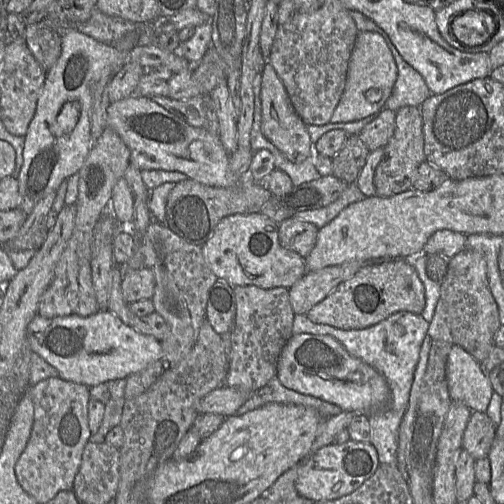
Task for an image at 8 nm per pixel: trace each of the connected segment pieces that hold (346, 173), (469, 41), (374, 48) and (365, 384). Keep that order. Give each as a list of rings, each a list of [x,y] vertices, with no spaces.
[[[359,135],[348,136],[342,149],[331,158],[332,175],[346,183],[355,183],[369,152]]]
[[[466,11],[454,18],[451,29],[458,41],[474,47],[489,40],[493,34],[494,21],[486,13]]]
[[[371,31],[359,32],[349,60],[344,92],[330,123],[347,123],[377,115],[390,97],[397,78],[397,66],[383,37]]]
[[[297,334],[283,347],[276,377],[283,386],[339,406],[355,414],[370,414],[381,409],[389,399],[384,376],[372,366],[350,355],[343,345],[329,335]]]

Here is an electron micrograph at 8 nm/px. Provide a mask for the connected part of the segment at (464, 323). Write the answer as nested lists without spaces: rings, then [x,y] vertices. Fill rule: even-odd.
[[[463,249],[448,260],[447,273],[440,283],[439,299],[445,306],[454,344],[464,348],[481,363],[495,345],[500,317],[498,305],[489,288],[487,263],[480,252]]]

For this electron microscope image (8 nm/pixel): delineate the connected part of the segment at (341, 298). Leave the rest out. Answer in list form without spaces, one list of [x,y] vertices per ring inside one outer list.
[[[392,259],[368,262],[310,309],[306,316],[316,324],[355,330],[376,325],[397,312],[421,314],[424,308],[425,288],[414,268],[413,259]]]

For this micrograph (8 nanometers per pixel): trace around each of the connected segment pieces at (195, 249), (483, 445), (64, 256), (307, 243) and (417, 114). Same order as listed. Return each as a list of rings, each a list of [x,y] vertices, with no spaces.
[[[152,218],[141,238],[141,251],[144,256],[144,266],[151,269],[155,277],[151,300],[155,311],[168,323],[170,332],[165,339],[159,341],[162,346],[161,357],[127,377],[123,396],[125,400],[144,393],[165,370],[175,366],[190,352],[206,319],[209,290],[218,280],[204,260],[202,246],[188,243],[167,226]]]
[[[473,411],[462,439],[462,448],[475,460],[488,455],[496,437],[497,426],[486,412]]]
[[[111,128],[93,141],[89,154],[78,171],[78,195],[73,233],[67,242],[54,270],[54,277],[40,298],[38,314],[45,318],[78,315],[87,317],[99,311],[92,282],[91,258],[94,228],[110,205],[117,181],[124,177],[130,165],[130,150]]]
[[[287,219],[279,223],[279,242],[285,249],[296,252],[304,259],[313,250],[319,228],[298,219]]]
[[[404,106],[396,111],[393,136],[384,147],[384,155],[374,173],[376,196],[391,197],[412,188],[413,176],[426,160],[423,121],[419,107]]]

